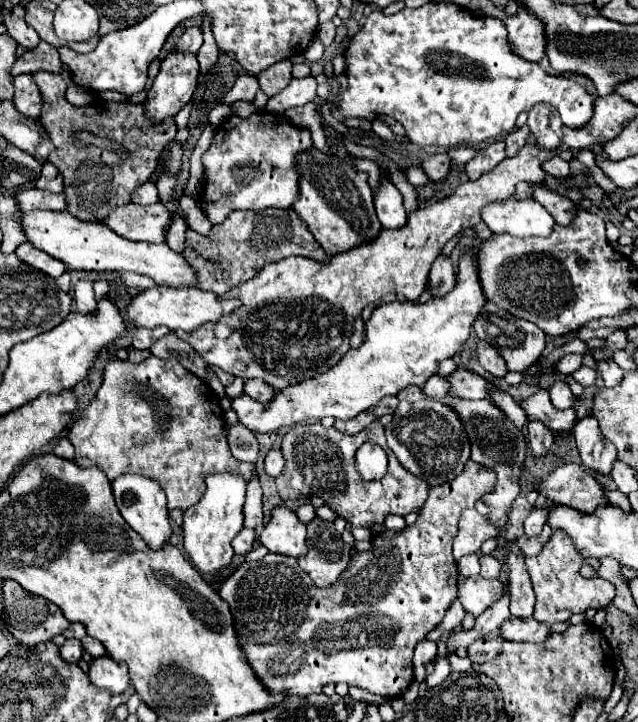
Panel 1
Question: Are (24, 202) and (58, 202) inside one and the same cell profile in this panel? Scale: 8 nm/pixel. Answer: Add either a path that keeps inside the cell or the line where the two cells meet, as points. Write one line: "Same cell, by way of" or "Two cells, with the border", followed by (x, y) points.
Same cell, by way of (41, 202)

